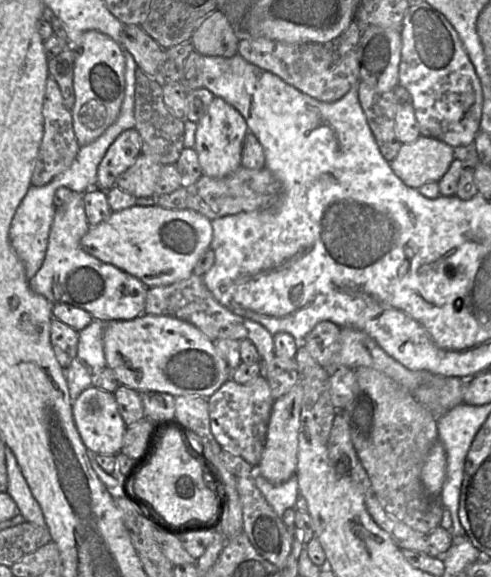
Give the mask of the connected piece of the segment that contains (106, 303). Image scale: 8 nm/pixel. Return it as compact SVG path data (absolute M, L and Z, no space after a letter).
M71 192L68 200L56 208L42 266L29 279L29 286L52 304L66 303L89 312L93 319L111 322L131 320L144 313L148 286L122 269L102 262L81 248L80 240L88 232L83 193Z

